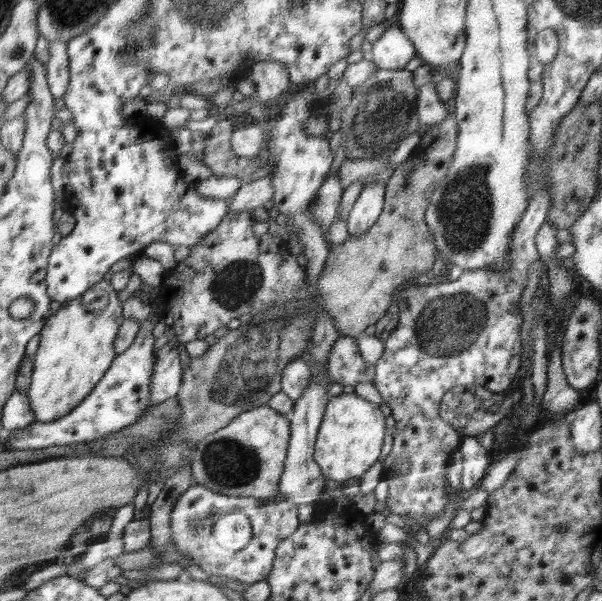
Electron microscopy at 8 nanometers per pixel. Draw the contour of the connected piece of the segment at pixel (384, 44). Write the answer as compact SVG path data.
M390 27L372 44L369 57L380 69L394 70L404 68L416 56L416 50L408 36L399 27Z

